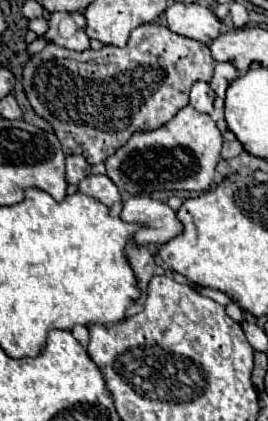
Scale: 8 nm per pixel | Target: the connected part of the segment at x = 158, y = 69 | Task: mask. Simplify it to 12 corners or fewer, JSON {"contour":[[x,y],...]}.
{"contour":[[143,24],[23,68],[65,154],[105,162],[211,80],[207,44]]}

